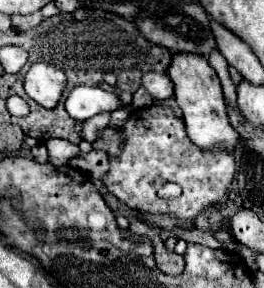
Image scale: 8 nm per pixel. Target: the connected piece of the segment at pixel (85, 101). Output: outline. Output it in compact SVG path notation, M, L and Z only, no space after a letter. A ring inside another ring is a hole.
M87 85L75 87L65 101L67 113L77 121L85 121L103 111L115 111L121 105L123 103L115 93L105 91L101 87L87 87Z

